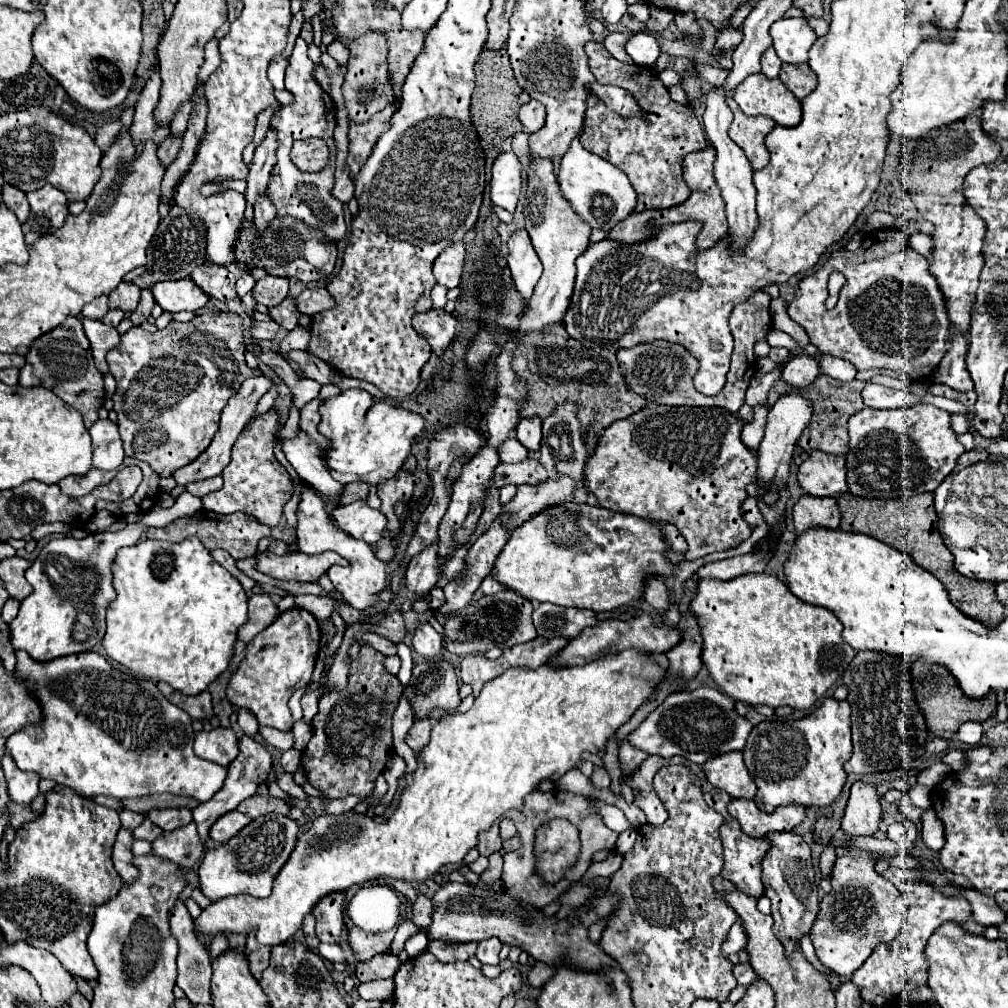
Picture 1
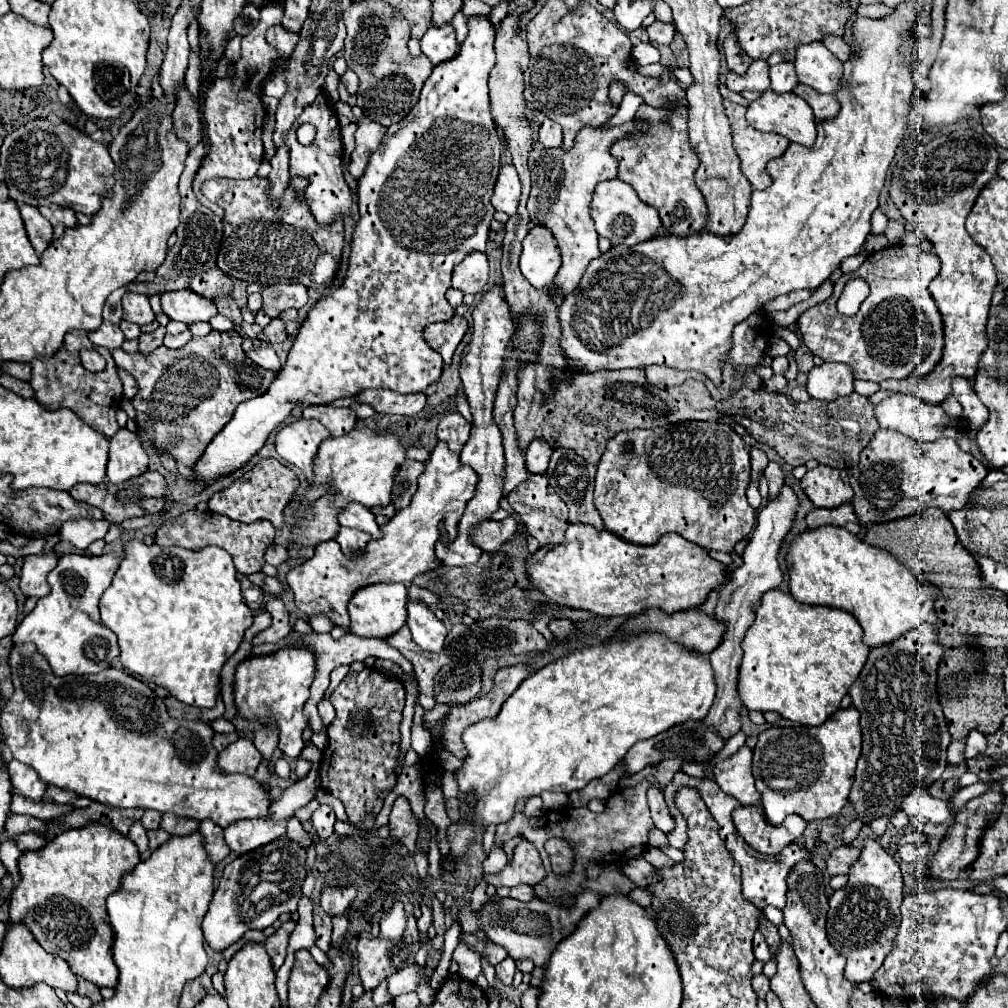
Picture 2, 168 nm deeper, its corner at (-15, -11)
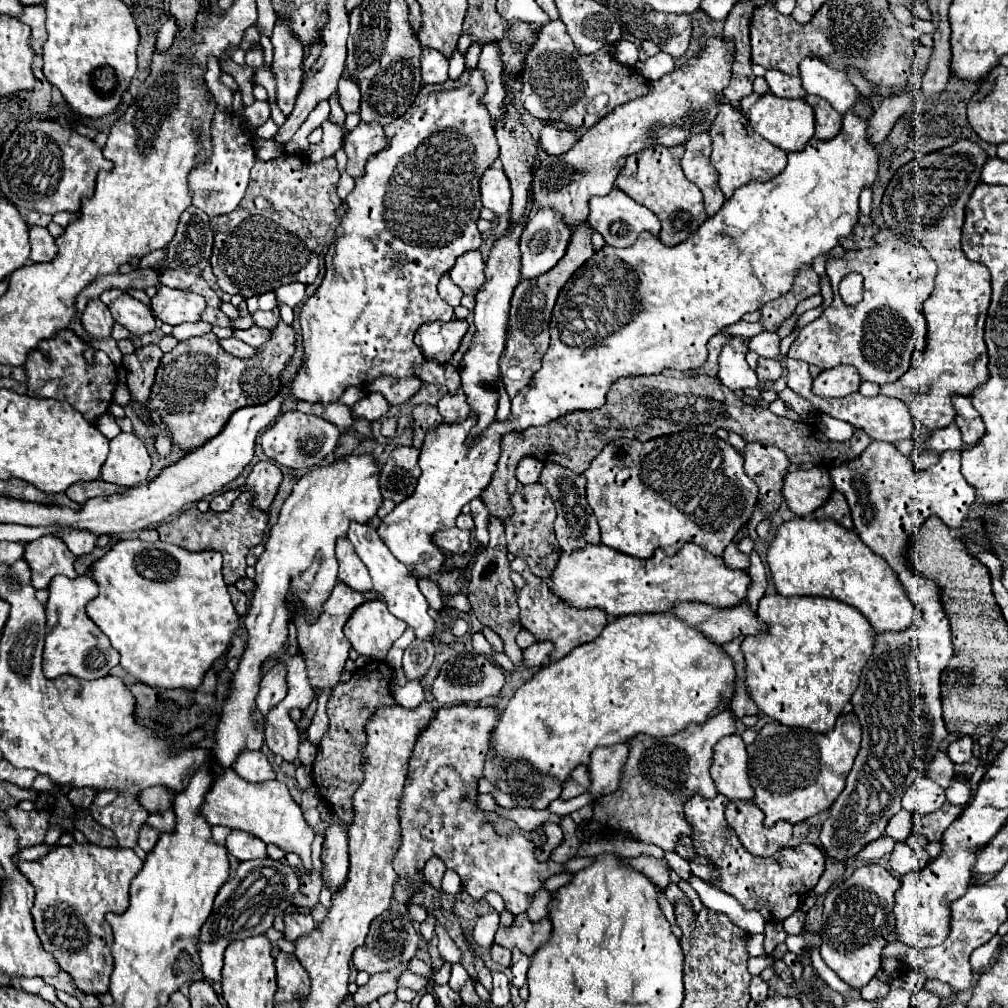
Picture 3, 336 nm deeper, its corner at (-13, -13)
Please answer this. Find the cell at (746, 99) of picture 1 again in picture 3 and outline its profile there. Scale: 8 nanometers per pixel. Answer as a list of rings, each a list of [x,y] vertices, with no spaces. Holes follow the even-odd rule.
[[[764,94],[760,96],[760,100],[748,110],[748,122],[750,126],[768,142],[772,142],[774,146],[786,150],[786,152],[794,152],[794,150],[802,150],[806,148],[808,140],[814,136],[814,112],[812,108],[802,100],[790,100],[790,98],[778,98],[774,94]]]

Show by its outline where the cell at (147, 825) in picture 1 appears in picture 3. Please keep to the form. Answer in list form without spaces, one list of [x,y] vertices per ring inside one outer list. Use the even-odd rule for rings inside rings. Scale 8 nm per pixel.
[[[144,826],[144,828],[140,830],[140,836],[138,836],[138,846],[140,846],[144,852],[150,852],[150,850],[156,846],[158,836],[160,836],[158,830],[154,830],[154,828],[150,828],[150,826]]]

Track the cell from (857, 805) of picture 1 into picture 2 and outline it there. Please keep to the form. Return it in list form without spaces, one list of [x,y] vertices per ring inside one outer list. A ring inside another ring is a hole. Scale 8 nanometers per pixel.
[[[868,838],[858,862],[850,870],[846,886],[836,890],[828,904],[828,940],[836,952],[846,958],[844,976],[852,980],[852,984],[870,982],[874,972],[882,966],[884,958],[892,950],[892,942],[900,926],[902,874],[898,864],[876,840]]]

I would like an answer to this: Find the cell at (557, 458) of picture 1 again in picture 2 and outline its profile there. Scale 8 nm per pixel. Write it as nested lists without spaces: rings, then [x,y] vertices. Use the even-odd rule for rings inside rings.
[[[556,448],[552,458],[550,458],[550,466],[546,470],[548,482],[550,486],[556,490],[556,494],[560,494],[560,498],[566,502],[568,506],[568,522],[570,524],[590,524],[596,530],[604,530],[602,526],[602,518],[594,506],[592,500],[592,492],[594,492],[594,474],[596,474],[596,466],[584,462],[584,458],[580,458],[578,454],[574,454],[572,450],[566,448]]]

